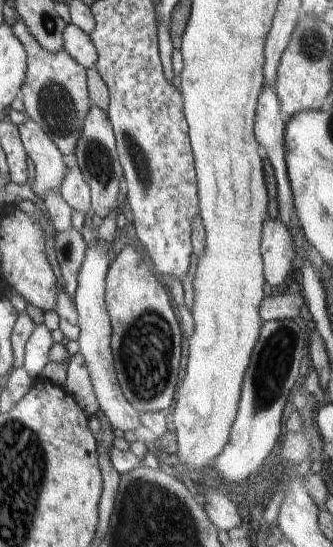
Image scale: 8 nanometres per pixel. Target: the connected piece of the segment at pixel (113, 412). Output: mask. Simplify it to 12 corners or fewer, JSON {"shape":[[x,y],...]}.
{"shape":[[86,246],[74,296],[78,352],[113,428],[140,413],[119,388],[105,300],[111,247]]}

